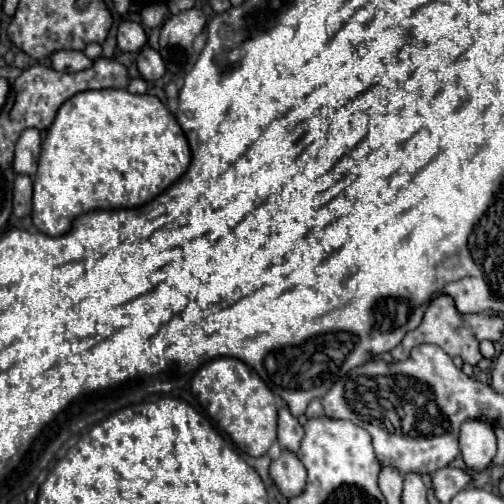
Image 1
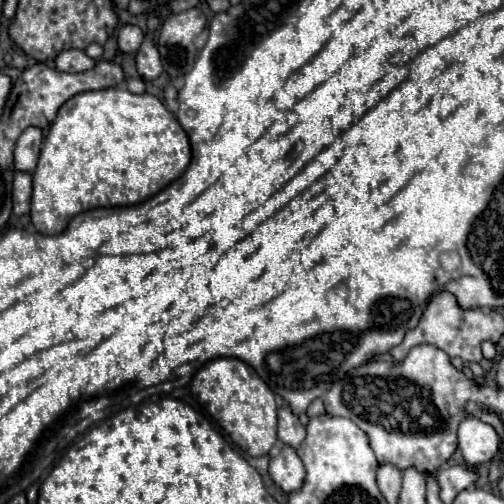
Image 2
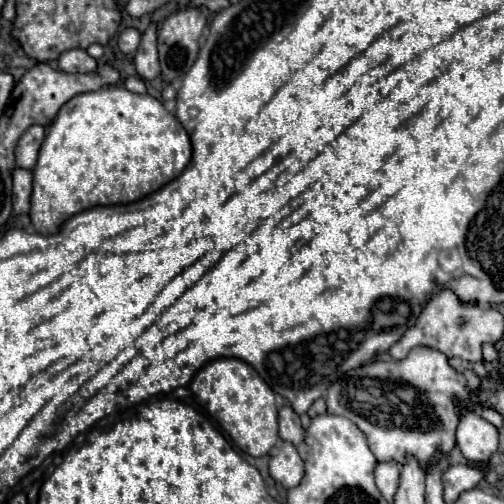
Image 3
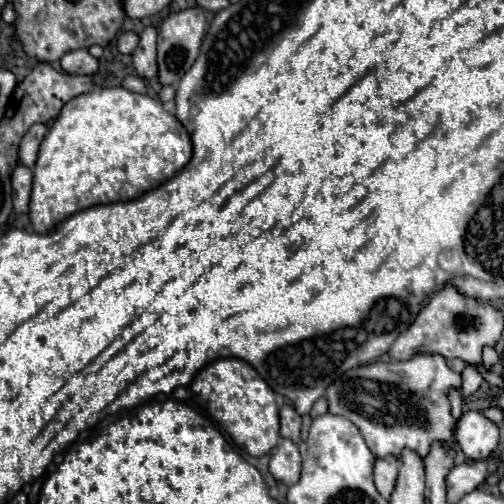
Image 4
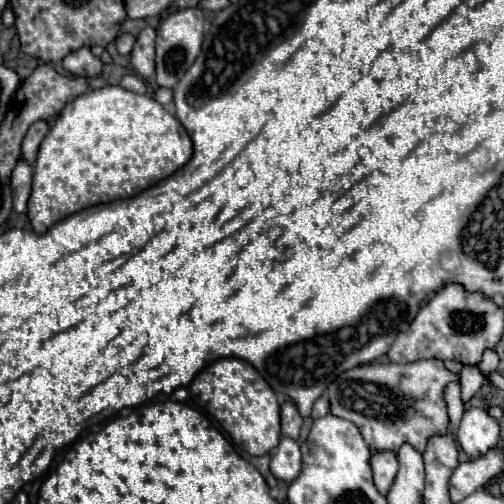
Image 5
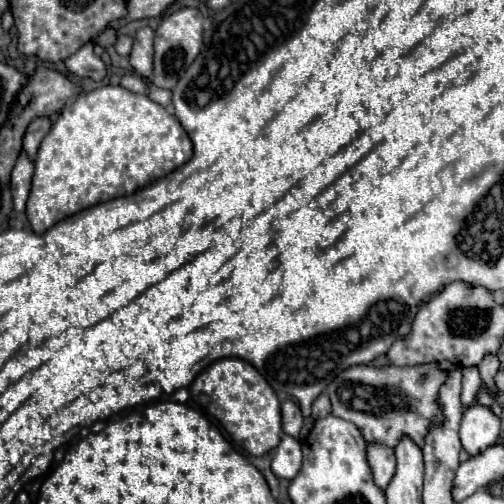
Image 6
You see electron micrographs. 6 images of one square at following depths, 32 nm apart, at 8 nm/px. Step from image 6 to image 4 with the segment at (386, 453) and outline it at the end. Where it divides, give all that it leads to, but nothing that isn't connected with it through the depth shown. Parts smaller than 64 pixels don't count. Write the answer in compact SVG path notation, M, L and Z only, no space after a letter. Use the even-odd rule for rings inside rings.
M394 456L378 458L376 464L374 464L374 482L376 482L378 492L386 500L390 500L390 496L394 492L396 478L398 478L398 468L400 468L400 462Z

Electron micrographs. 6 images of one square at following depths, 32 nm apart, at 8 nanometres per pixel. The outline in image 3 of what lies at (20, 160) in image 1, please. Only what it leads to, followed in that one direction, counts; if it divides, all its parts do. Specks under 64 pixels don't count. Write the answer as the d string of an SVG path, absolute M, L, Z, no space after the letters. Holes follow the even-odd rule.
M30 126L18 140L16 148L16 166L32 170L38 160L38 150L44 140L44 128L42 126Z

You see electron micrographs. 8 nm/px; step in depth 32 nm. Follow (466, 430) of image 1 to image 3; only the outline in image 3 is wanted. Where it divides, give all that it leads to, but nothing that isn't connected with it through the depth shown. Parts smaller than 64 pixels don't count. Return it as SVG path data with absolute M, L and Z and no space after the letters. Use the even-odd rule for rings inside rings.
M466 412L458 424L458 448L470 464L484 464L498 448L498 430L476 412Z

